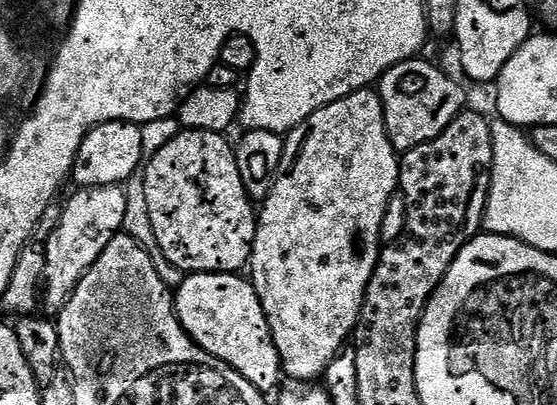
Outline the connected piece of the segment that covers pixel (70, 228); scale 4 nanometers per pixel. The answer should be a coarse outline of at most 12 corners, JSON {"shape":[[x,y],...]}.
{"shape":[[122,185],[62,203],[46,235],[48,315],[58,316],[122,231]]}

